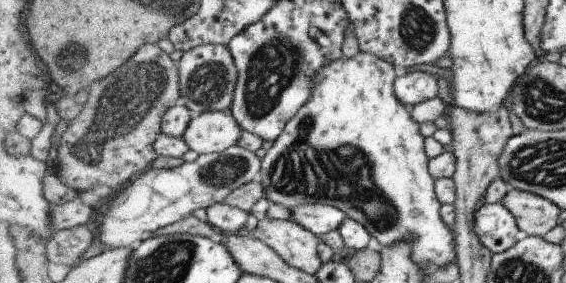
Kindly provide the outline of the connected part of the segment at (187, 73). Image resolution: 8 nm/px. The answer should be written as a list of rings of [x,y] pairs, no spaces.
[[[207,44],[184,52],[178,62],[181,75],[181,102],[193,114],[225,111],[233,107],[239,72],[228,46]]]

